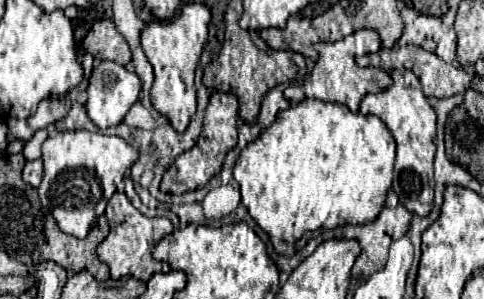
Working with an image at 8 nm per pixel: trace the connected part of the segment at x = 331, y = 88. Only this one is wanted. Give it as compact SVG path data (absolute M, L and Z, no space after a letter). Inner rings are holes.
M352 34L342 40L336 40L336 42L316 42L314 48L318 50L318 62L316 62L310 78L302 86L308 98L318 98L318 100L326 100L326 102L340 102L340 104L346 104L352 112L356 112L364 94L384 90L392 84L392 78L386 70L360 68L356 64Z

